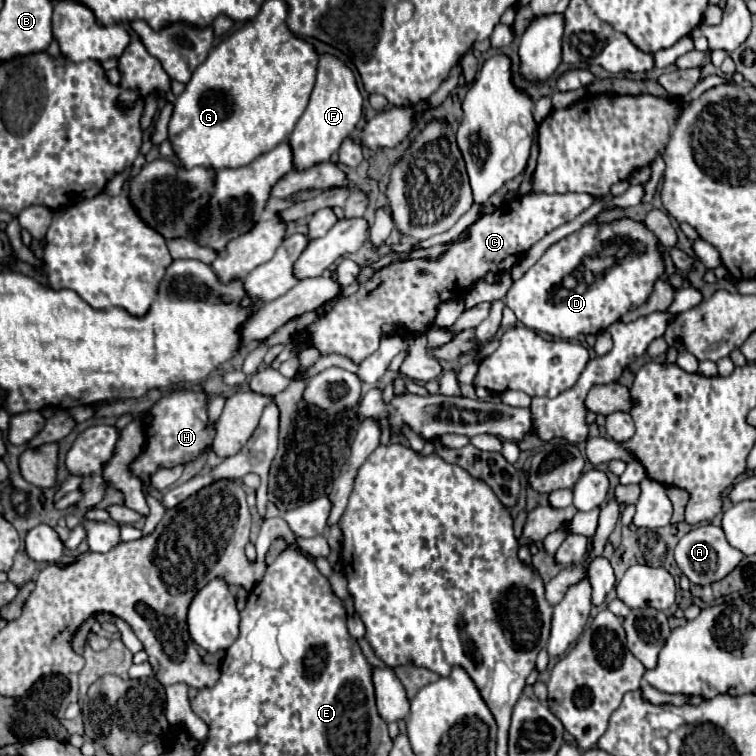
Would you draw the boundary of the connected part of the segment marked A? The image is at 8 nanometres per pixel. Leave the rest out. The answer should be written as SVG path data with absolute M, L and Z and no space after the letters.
M703 523L693 527L675 547L675 561L679 565L679 569L689 577L691 583L695 585L709 585L715 581L721 581L723 577L727 577L743 559L745 555L731 547L723 535L723 529L711 523Z

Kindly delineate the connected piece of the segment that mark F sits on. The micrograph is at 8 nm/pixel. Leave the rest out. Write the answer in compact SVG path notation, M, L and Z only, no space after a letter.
M323 53L319 59L317 81L315 81L315 89L311 93L309 105L289 137L289 145L293 147L295 167L307 169L315 163L329 161L331 155L343 143L343 139L353 133L361 117L363 117L363 97L359 93L353 71L335 55Z

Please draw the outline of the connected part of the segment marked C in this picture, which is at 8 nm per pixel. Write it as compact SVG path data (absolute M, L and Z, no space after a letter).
M565 193L565 195L521 195L511 203L503 203L493 213L483 213L473 225L467 227L463 239L449 243L449 247L437 257L403 259L379 269L373 279L365 281L355 295L341 299L333 309L317 317L299 335L299 349L315 347L319 353L343 355L359 365L375 349L383 337L383 325L397 325L403 335L425 335L441 305L445 301L463 299L465 293L487 273L509 271L539 239L549 231L573 221L579 213L593 205L593 197L587 193Z

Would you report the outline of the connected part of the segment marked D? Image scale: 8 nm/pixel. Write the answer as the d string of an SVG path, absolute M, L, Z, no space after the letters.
M631 217L615 219L611 223L587 223L577 233L553 243L543 257L511 285L505 297L505 305L517 315L517 319L539 333L549 333L557 339L577 339L577 335L597 335L609 325L617 323L627 311L647 303L653 285L665 273L665 261L659 251L657 235L643 223Z

